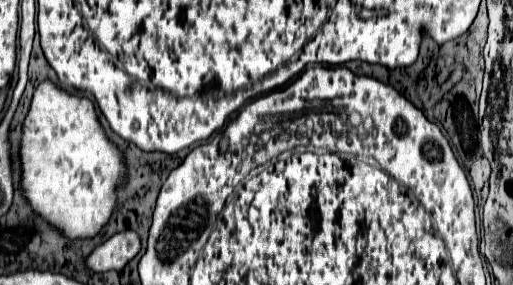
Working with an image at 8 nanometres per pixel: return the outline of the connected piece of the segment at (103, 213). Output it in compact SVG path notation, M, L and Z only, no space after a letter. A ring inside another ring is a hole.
M52 81L38 85L22 129L22 189L32 209L66 237L92 237L114 211L114 189L124 181L122 155L100 127L90 99L68 95Z

